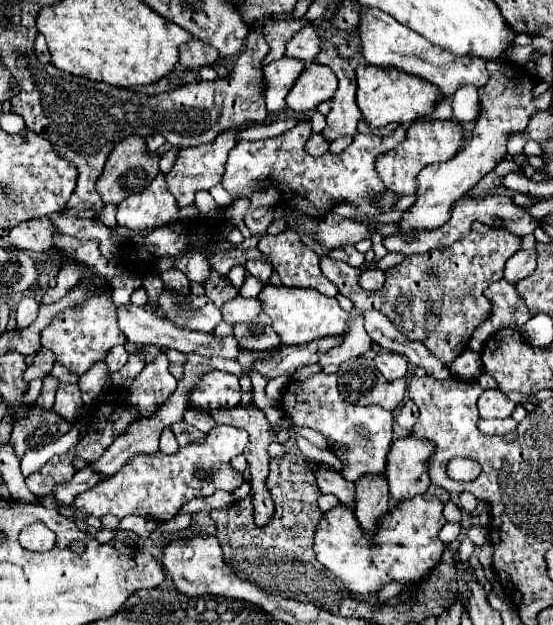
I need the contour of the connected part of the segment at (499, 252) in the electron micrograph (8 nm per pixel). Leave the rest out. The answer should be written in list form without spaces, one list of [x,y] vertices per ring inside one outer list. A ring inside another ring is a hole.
[[[472,225],[472,231],[454,241],[448,247],[432,249],[424,255],[410,255],[404,259],[404,265],[388,269],[388,283],[380,291],[364,291],[358,285],[360,269],[346,265],[344,261],[336,261],[324,257],[320,261],[322,273],[334,281],[344,297],[348,297],[360,313],[368,309],[378,309],[390,315],[392,323],[402,329],[400,333],[412,337],[412,341],[422,341],[434,357],[438,357],[444,365],[450,365],[462,349],[466,349],[468,339],[474,329],[490,317],[490,301],[484,297],[484,289],[502,279],[506,261],[518,251],[520,237],[514,237],[502,229],[490,229],[486,225]],[[426,313],[438,315],[436,329],[428,331],[424,317]]]

